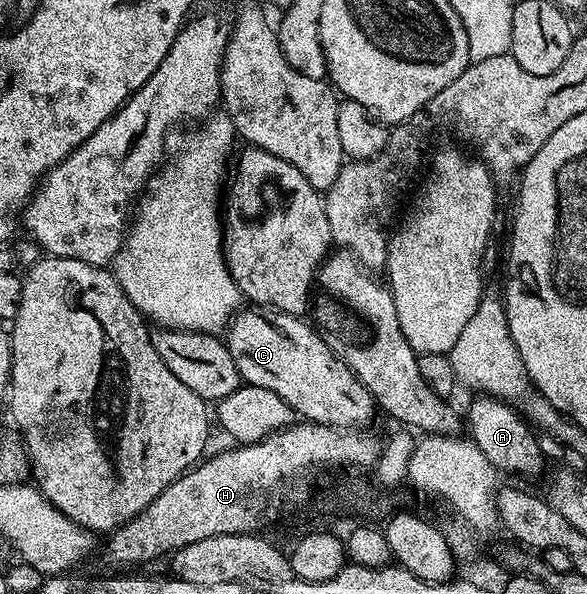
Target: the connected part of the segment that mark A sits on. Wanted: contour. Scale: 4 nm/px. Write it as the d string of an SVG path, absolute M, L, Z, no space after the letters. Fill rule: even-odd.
M477 396L474 399L469 406L469 418L467 414L467 434L479 452L483 452L483 456L487 456L487 460L491 460L493 467L502 475L535 477L547 465L547 459L540 450L534 427L520 413L517 415L510 403L503 402L500 398Z

